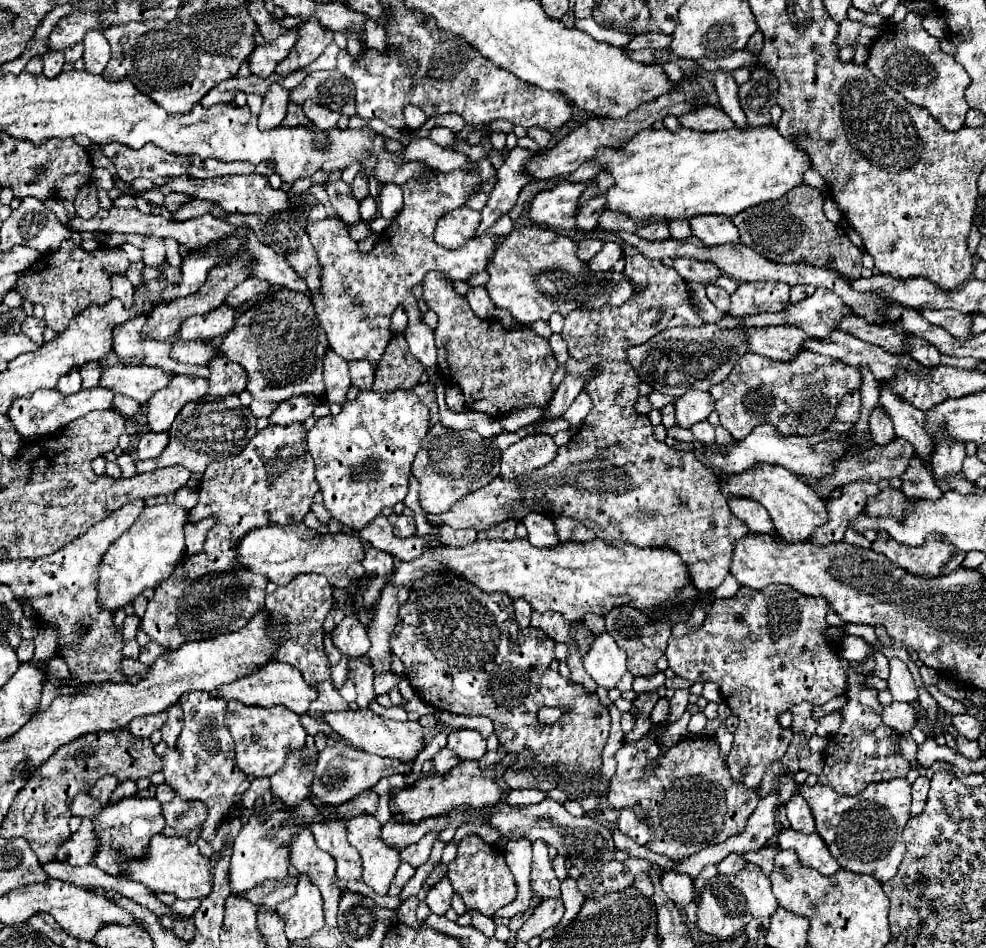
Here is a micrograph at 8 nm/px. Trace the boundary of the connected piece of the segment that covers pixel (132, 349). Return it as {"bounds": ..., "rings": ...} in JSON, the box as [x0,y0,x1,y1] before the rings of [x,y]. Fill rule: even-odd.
{"bounds":[113,316,209,378],"rings":[[[137,316],[113,328],[113,352],[119,356],[123,364],[153,366],[163,372],[209,378],[209,369],[206,365],[183,364],[171,356],[171,348],[175,340],[171,342],[145,340],[141,334],[145,322],[147,322],[145,316]]]}

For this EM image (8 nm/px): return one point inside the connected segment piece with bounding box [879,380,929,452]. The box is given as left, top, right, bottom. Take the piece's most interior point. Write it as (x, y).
(908, 421)

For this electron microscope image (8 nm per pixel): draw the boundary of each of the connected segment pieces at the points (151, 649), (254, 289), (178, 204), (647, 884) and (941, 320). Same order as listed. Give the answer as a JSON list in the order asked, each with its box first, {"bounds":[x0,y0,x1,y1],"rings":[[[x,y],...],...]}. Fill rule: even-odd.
[{"bounds":[139,642,167,666],"rings":[[[149,642],[149,644],[141,650],[141,654],[139,654],[139,662],[143,662],[145,666],[149,666],[149,664],[153,664],[153,660],[155,660],[161,652],[167,652],[167,650],[163,650],[159,644]]]},{"bounds":[225,280,269,308],"rings":[[[245,280],[243,284],[235,286],[229,296],[225,298],[225,304],[231,306],[231,308],[237,308],[241,306],[243,302],[259,296],[259,294],[265,294],[269,290],[269,284],[265,284],[263,280]]]},{"bounds":[165,192,193,212],"rings":[[[171,192],[165,196],[165,208],[169,212],[177,212],[181,210],[185,204],[189,204],[193,198],[189,194],[177,194],[177,192]]]},{"bounds":[633,876,653,898],"rings":[[[637,876],[637,880],[633,882],[633,886],[647,898],[653,896],[653,882],[647,878],[647,876]]]},{"bounds":[921,312,969,338],"rings":[[[923,312],[921,314],[931,322],[937,324],[941,328],[945,328],[947,332],[951,332],[957,338],[969,338],[969,314],[963,312],[949,312],[949,316],[945,312]]]}]

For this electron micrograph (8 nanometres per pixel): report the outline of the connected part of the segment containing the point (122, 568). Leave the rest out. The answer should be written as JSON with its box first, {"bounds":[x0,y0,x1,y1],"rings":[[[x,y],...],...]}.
{"bounds":[97,504,187,612],"rings":[[[175,504],[145,506],[137,522],[119,536],[101,558],[97,580],[99,608],[117,612],[119,608],[131,604],[145,588],[155,588],[161,580],[167,580],[173,574],[185,552],[183,526],[187,524],[187,516],[187,510]]]}

